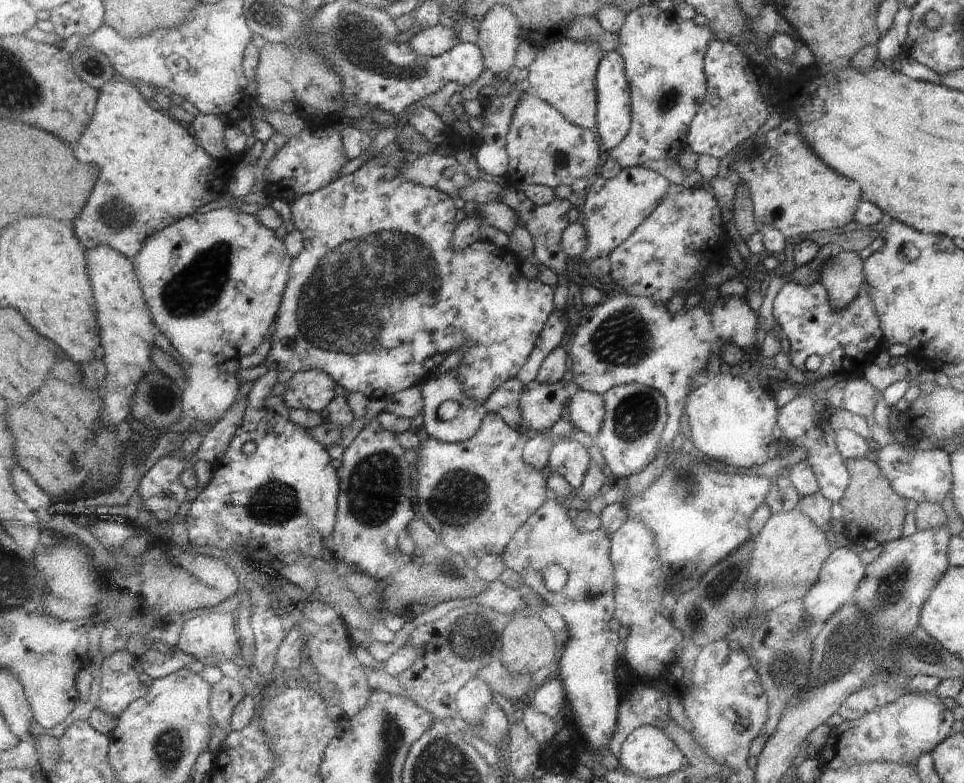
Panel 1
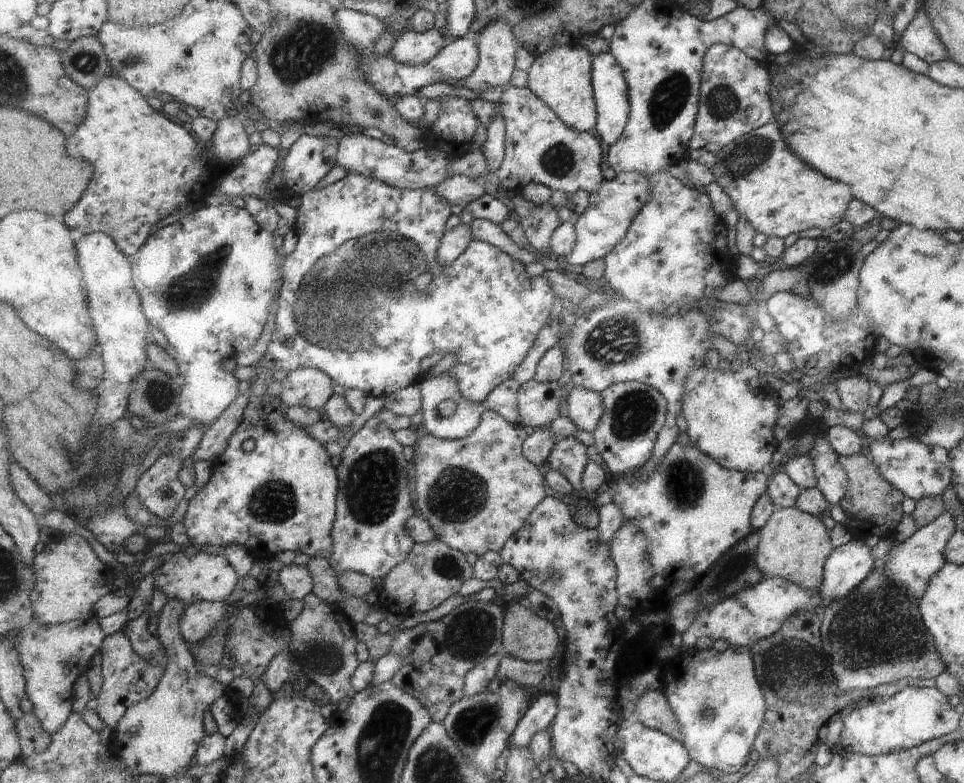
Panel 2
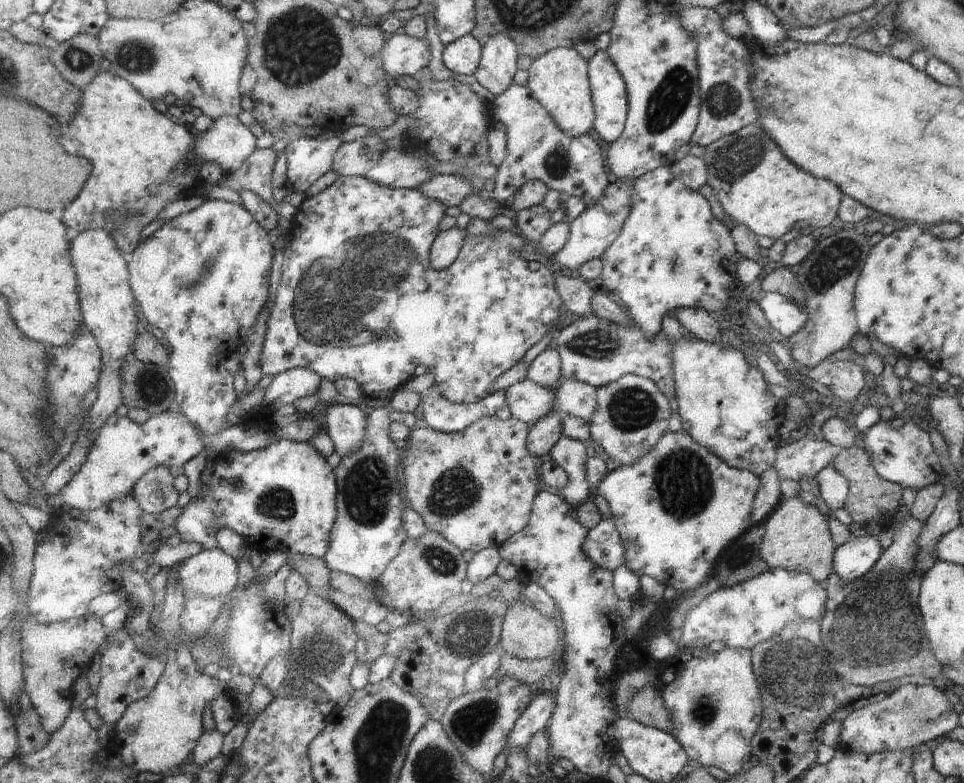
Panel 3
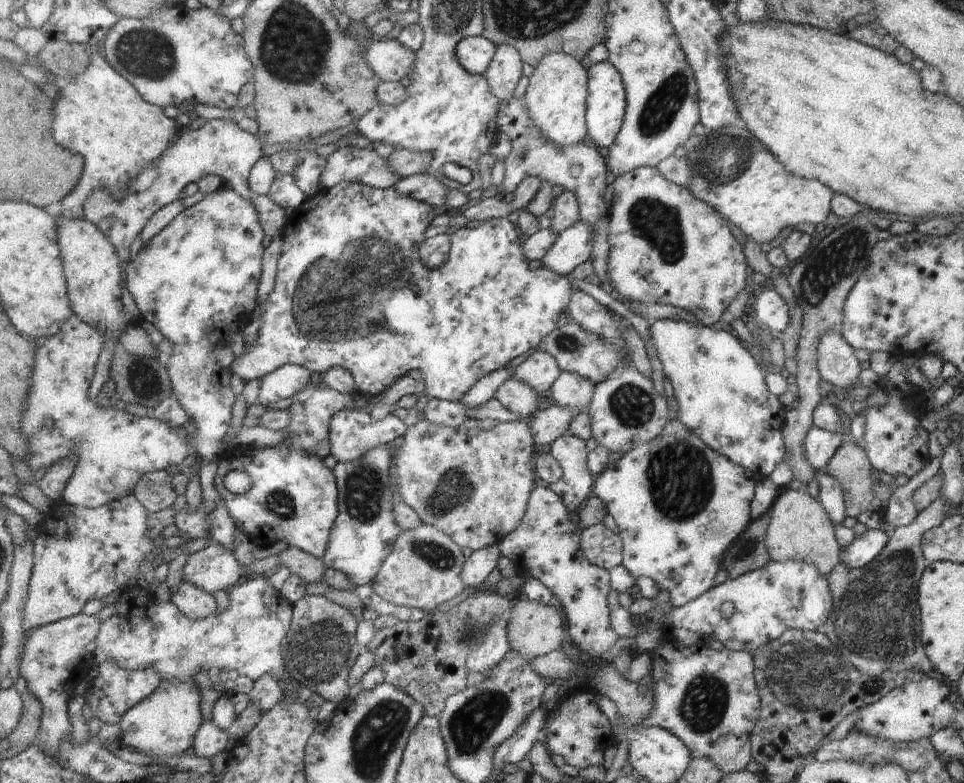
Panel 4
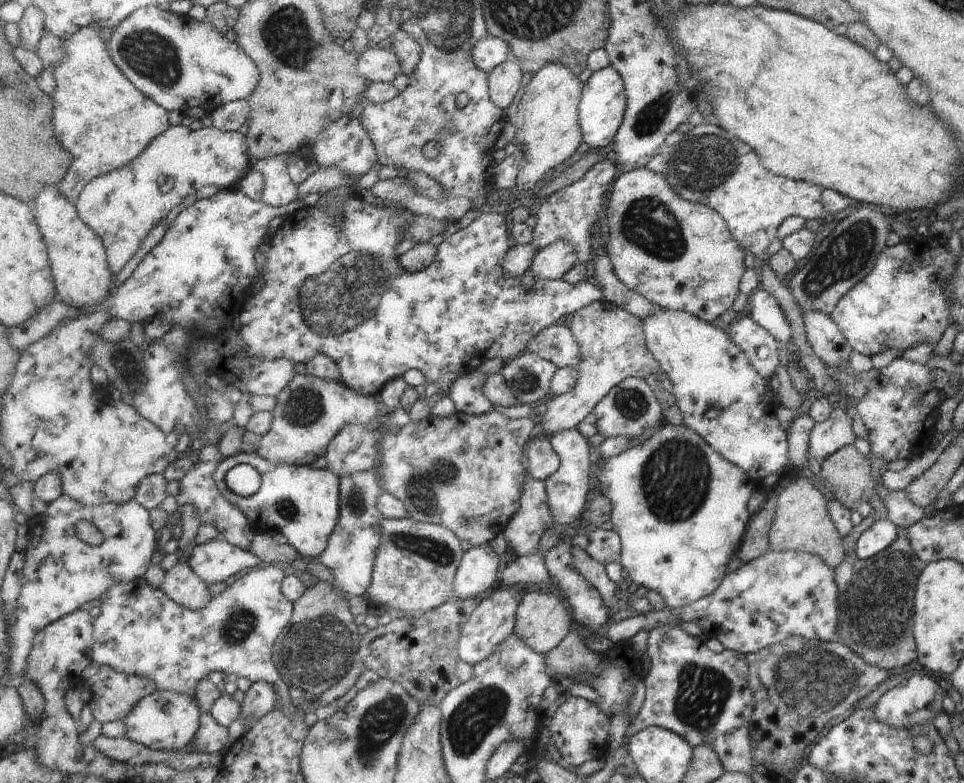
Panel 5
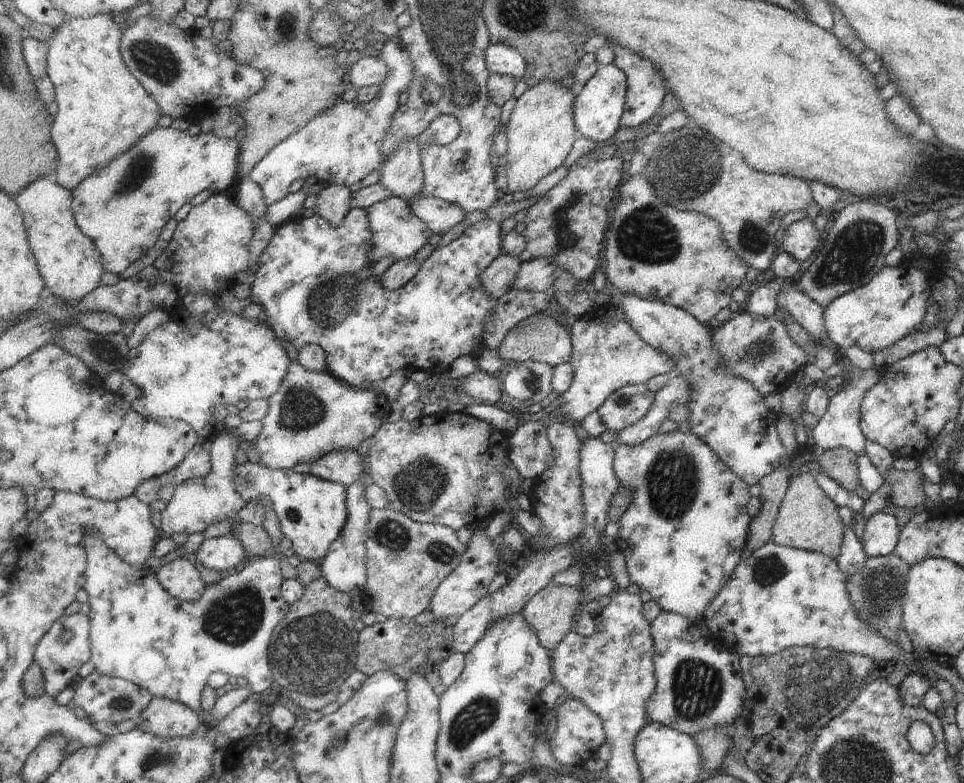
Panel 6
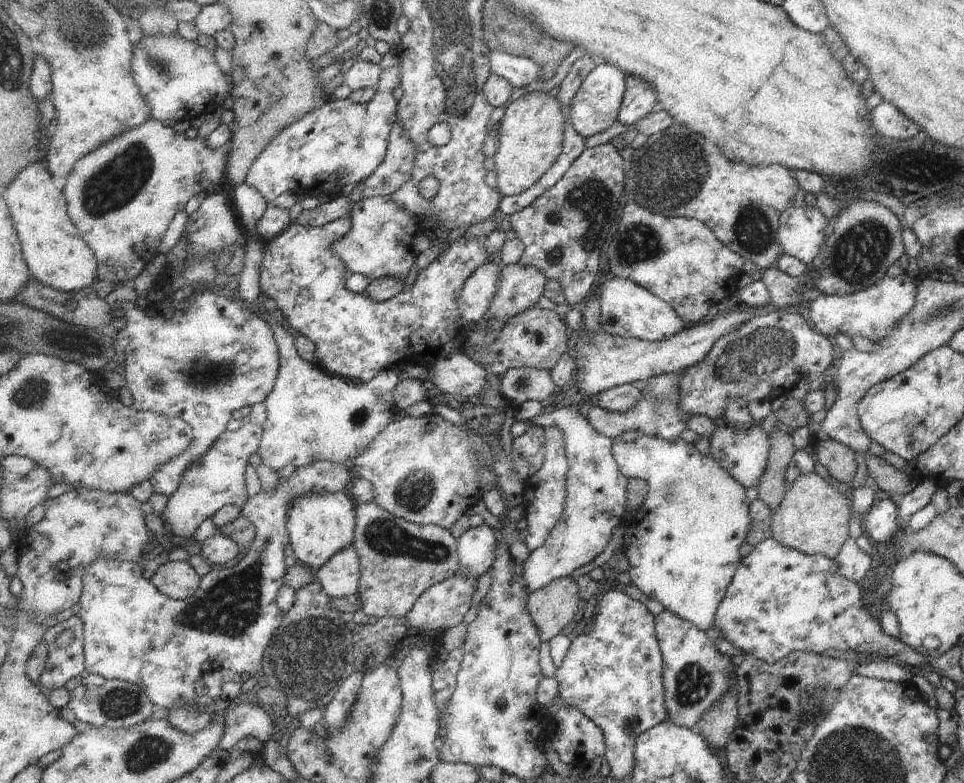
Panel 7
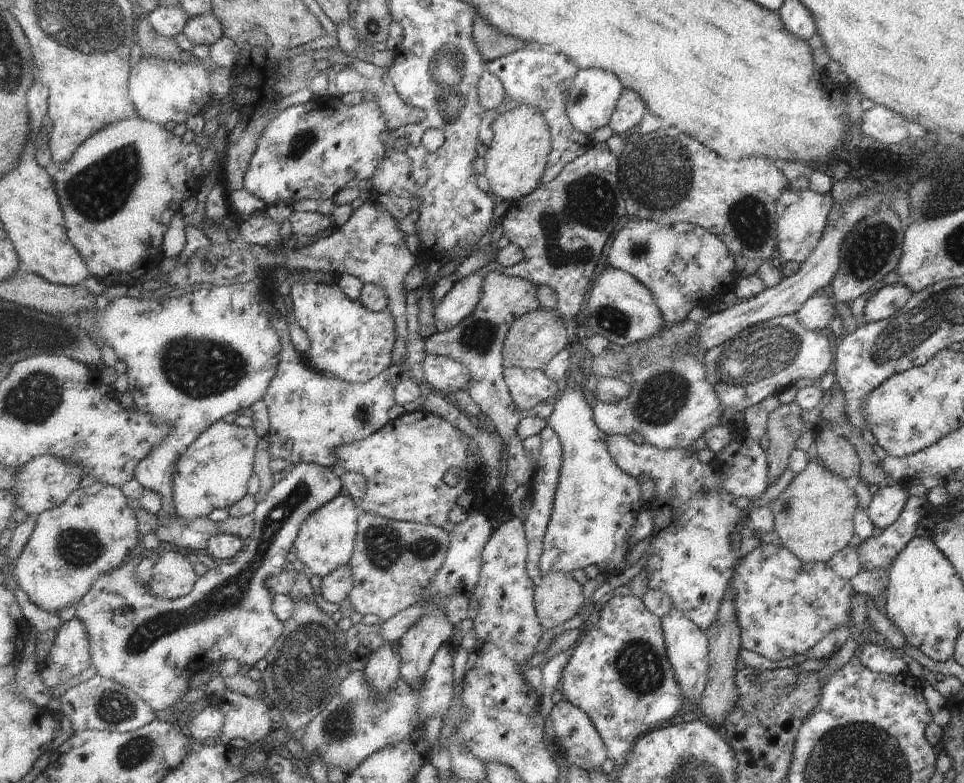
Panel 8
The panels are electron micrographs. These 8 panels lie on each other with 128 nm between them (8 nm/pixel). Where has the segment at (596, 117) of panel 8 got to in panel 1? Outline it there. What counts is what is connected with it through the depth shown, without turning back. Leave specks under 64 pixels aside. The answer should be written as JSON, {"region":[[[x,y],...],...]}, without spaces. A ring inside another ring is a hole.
{"region":[[[618,50],[604,53],[596,76],[598,96],[597,135],[605,150],[616,149],[631,128],[632,90],[625,70],[625,60]]]}

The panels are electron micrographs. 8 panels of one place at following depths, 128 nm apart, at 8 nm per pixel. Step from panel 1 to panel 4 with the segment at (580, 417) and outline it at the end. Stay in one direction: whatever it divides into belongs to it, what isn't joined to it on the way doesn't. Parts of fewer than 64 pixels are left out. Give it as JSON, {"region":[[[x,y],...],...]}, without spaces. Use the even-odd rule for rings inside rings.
{"region":[[[563,371],[551,391],[554,403],[570,407],[577,413],[587,412],[596,392],[596,384],[579,374]]]}

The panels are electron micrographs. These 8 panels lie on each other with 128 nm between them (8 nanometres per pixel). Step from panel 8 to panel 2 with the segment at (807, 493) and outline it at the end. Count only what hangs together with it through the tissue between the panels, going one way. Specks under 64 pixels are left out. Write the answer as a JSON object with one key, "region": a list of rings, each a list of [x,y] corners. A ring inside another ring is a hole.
{"region":[[[795,507],[775,508],[758,530],[759,538],[753,561],[755,568],[765,578],[779,577],[805,590],[817,590],[821,584],[825,559],[834,549],[829,542],[828,531],[820,519]]]}

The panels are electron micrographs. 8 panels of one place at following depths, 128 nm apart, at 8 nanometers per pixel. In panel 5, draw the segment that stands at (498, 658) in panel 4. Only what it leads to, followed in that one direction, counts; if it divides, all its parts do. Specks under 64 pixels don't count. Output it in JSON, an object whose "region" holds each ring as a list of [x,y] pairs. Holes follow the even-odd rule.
{"region":[[[502,588],[481,598],[471,619],[462,627],[458,650],[462,661],[475,665],[485,661],[516,630],[522,588]]]}

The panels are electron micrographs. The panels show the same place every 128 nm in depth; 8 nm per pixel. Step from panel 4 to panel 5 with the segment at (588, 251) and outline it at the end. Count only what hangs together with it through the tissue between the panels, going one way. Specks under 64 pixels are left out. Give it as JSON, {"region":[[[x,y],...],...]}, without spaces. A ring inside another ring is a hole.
{"region":[[[560,241],[539,250],[533,258],[530,270],[537,281],[563,279],[578,263],[576,249],[566,241]]]}

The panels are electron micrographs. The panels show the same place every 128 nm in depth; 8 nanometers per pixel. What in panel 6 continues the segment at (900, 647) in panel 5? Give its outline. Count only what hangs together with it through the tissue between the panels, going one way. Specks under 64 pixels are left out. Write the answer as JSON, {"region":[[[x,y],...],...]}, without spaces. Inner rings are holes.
{"region":[[[891,552],[885,556],[867,557],[861,564],[861,570],[857,570],[855,574],[847,575],[845,578],[845,590],[849,594],[851,606],[853,606],[855,614],[859,616],[859,620],[865,622],[867,626],[875,628],[881,638],[887,638],[893,644],[898,644],[897,635],[903,628],[899,600],[903,596],[905,574],[909,572],[909,568],[911,565],[898,558],[895,552]]]}

